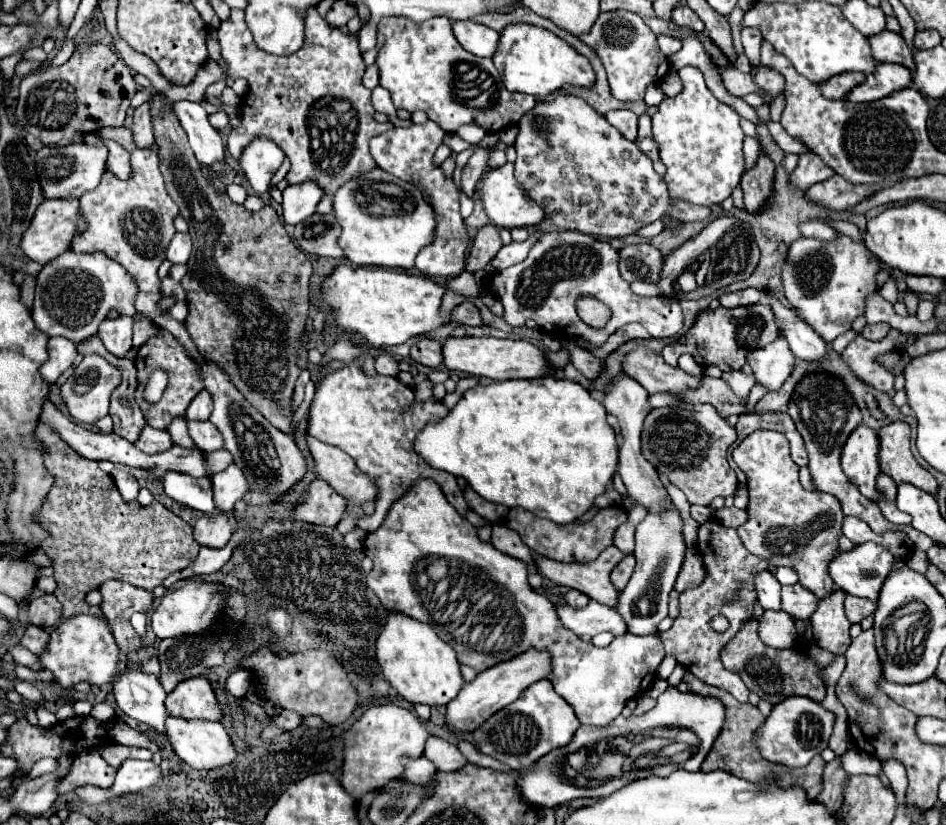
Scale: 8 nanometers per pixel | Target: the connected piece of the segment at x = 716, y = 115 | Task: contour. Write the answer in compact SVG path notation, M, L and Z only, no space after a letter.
M695 67L679 71L683 89L677 97L663 99L653 115L653 139L659 145L659 157L667 167L665 183L673 201L697 205L715 205L731 195L745 171L743 137L739 115L717 101Z

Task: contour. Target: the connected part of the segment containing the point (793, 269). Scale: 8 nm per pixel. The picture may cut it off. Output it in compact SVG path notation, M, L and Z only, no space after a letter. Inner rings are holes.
M841 235L837 241L825 243L801 237L789 247L789 257L783 269L783 289L797 313L827 341L851 329L855 317L863 315L865 297L877 289L875 273L879 271L875 255L861 243L853 243Z

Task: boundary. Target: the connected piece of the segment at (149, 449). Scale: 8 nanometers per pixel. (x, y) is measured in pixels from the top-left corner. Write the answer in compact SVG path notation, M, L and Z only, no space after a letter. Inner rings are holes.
M145 425L141 429L139 439L135 441L135 447L139 451L147 453L147 455L153 455L153 453L159 453L159 451L171 449L173 441L171 441L171 435L167 431L159 431L159 429L153 429L153 427Z

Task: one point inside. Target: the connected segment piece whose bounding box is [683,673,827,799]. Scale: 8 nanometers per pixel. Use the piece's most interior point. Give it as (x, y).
(734, 751)

